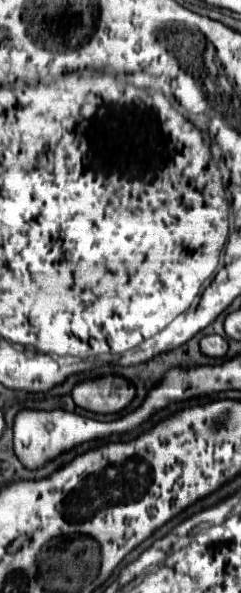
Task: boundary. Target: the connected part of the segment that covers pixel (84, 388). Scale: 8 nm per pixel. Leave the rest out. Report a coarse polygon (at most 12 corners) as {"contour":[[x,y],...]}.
{"contour":[[122,377],[78,383],[72,399],[92,413],[120,413],[136,395]]}

